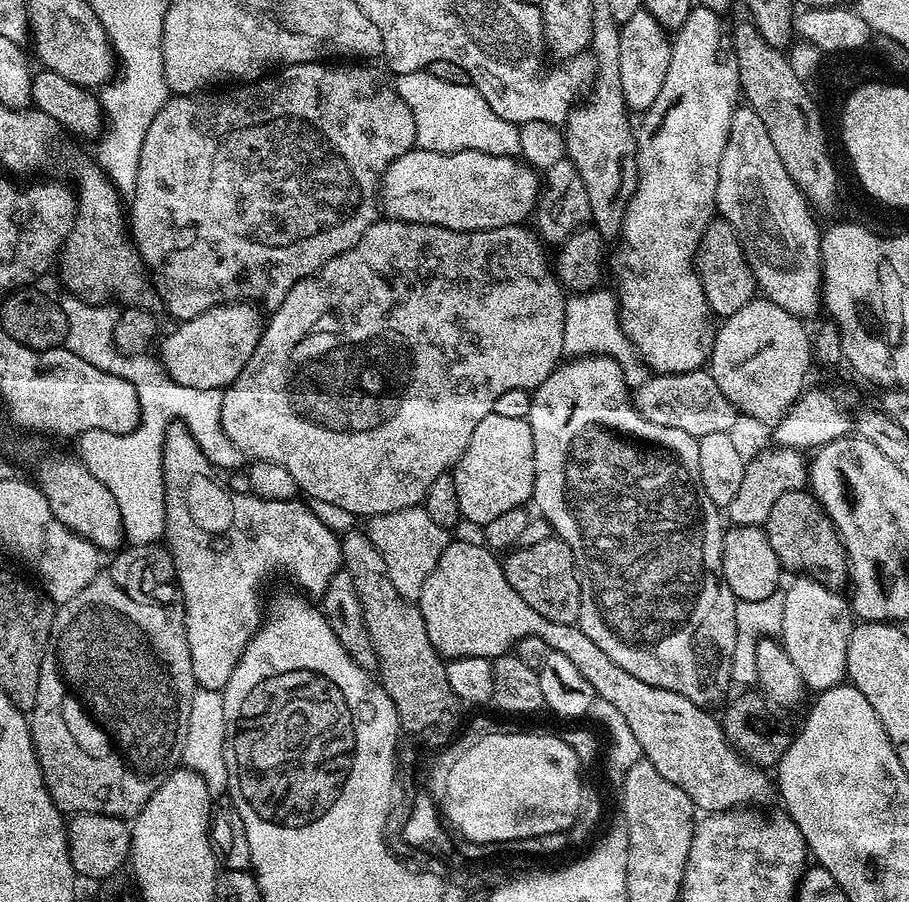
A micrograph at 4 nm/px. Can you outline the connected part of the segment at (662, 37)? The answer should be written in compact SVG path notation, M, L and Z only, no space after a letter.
M645 8L637 10L620 25L618 74L624 103L633 113L643 114L650 106L654 106L654 98L658 98L658 90L662 90L662 81L670 66L671 53L672 40L669 33L654 18L654 14L650 14Z

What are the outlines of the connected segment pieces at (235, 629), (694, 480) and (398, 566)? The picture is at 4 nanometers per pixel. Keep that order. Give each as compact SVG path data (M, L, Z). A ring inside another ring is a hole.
M173 422L168 425L168 432L164 435L164 534L162 537L163 543L166 545L167 552L172 556L172 570L174 573L174 579L176 582L177 588L180 590L181 596L184 598L184 625L186 626L186 638L188 639L188 645L190 646L190 662L192 663L192 669L194 670L194 678L196 679L197 685L201 688L205 688L206 690L214 690L215 692L221 691L225 686L226 682L230 682L230 674L234 674L234 666L238 666L238 658L242 656L244 651L246 650L246 646L250 642L250 638L255 634L257 630L259 630L260 625L262 623L262 608L260 612L260 591L264 588L264 580L268 580L271 578L275 572L285 572L286 575L289 576L290 579L293 580L294 583L297 584L298 587L301 588L304 593L309 597L316 596L316 598L323 597L324 591L326 590L326 586L330 586L330 578L334 578L334 574L336 572L341 571L342 563L341 563L341 554L340 554L340 542L341 537L337 535L337 533L332 532L332 530L325 526L320 519L315 516L314 513L311 512L309 505L305 503L303 499L297 498L294 500L263 500L262 498L258 498L257 496L252 495L251 492L233 492L231 487L224 486L224 488L220 488L220 484L216 480L212 480L211 472L214 472L213 465L209 464L208 459L204 454L202 454L202 450L198 446L198 442L194 442L194 438L191 434L188 433L187 428L184 427L183 424L179 422Z
M577 356L561 362L550 378L546 378L546 382L532 392L527 422L534 434L534 490L531 503L540 507L545 522L556 531L553 533L559 540L570 546L570 554L574 554L576 573L580 579L580 629L609 656L610 662L618 662L626 674L634 674L634 678L642 678L642 682L650 682L650 686L674 690L701 706L718 703L733 683L731 662L736 642L737 599L730 586L726 586L722 574L722 542L726 528L720 525L721 509L710 502L706 489L702 487L697 437L686 434L686 430L674 430L674 426L658 426L658 422L650 422L650 418L643 416L630 399L623 370L612 356Z
M423 506L370 516L367 517L366 524L366 533L382 554L390 582L394 584L398 594L404 600L419 601L422 582L430 578L430 570L438 566L438 558L450 542L449 529L440 528L438 522L433 522Z

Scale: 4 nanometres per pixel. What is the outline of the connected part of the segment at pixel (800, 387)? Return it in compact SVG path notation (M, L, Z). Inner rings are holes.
M757 298L746 302L742 310L723 317L722 323L716 328L716 337L712 351L716 353L716 372L784 372L784 408L788 412L804 395L808 380L808 367L814 364L813 337L808 336L804 329L805 321L799 316L782 310L774 302Z

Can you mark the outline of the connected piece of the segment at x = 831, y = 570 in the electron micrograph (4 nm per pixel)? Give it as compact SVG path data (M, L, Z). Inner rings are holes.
M811 491L782 494L782 498L774 502L770 509L770 518L762 527L770 538L770 546L774 546L774 554L778 554L781 569L788 571L789 568L792 574L811 576L833 590L845 587L849 579L847 554L844 553L835 525Z

